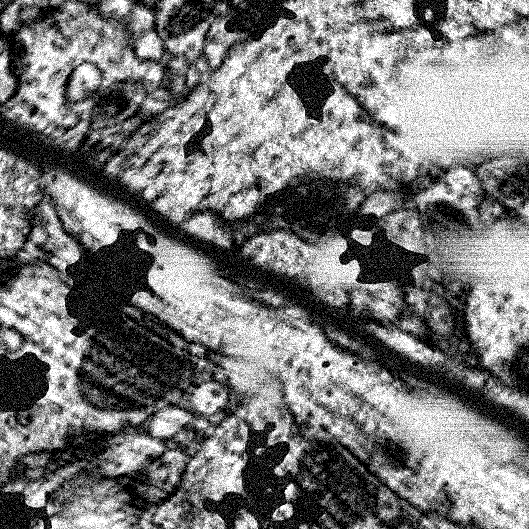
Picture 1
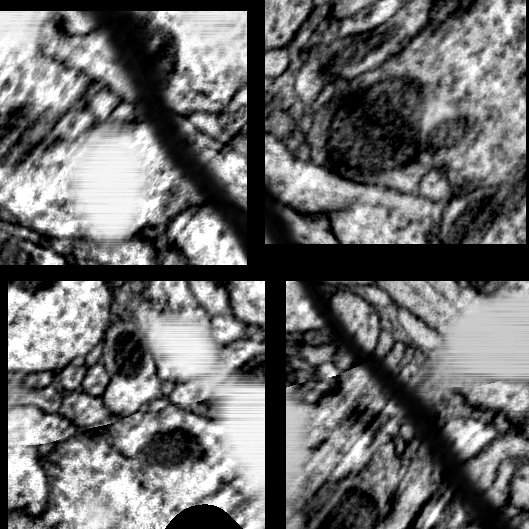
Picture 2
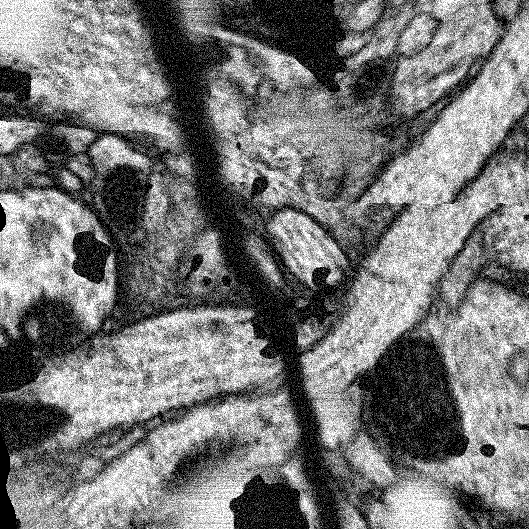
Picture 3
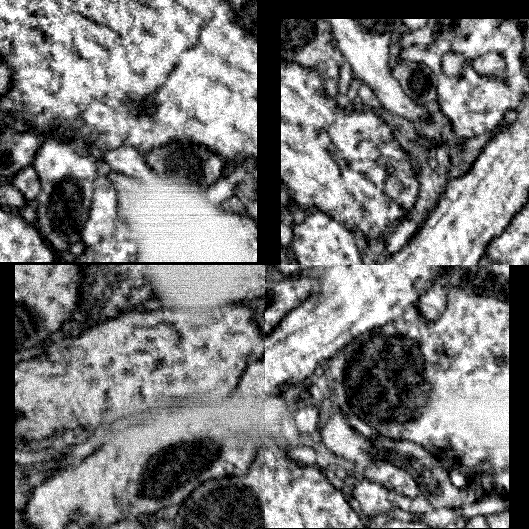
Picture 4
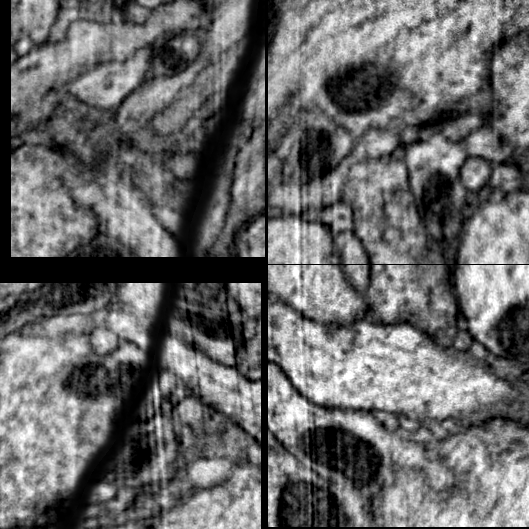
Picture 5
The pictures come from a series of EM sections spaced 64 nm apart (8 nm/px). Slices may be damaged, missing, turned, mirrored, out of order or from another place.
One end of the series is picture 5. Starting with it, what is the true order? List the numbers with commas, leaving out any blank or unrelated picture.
5, 2, 4, 3, 1

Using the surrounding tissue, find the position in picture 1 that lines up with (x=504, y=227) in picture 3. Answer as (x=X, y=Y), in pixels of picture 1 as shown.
(x=24, y=207)

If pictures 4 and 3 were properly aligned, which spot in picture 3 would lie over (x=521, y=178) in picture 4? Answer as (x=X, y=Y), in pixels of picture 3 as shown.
(x=480, y=142)

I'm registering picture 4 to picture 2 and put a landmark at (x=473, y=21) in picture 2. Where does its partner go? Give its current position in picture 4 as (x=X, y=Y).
(x=475, y=451)

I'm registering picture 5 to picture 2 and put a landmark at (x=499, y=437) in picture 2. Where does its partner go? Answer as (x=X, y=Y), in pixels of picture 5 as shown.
(x=62, y=75)

